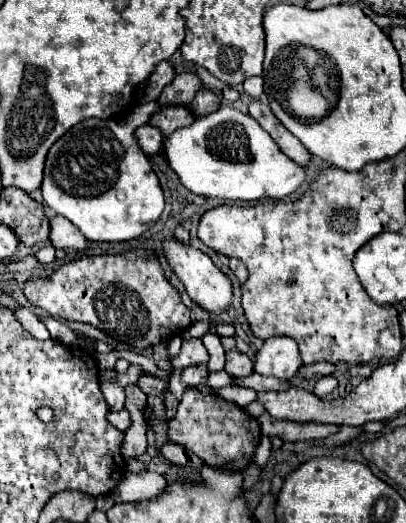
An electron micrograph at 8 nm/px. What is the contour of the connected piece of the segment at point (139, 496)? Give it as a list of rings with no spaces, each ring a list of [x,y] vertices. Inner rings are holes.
[[[127,472],[119,486],[111,492],[111,498],[115,502],[141,502],[141,500],[151,500],[157,498],[165,490],[167,482],[161,474],[155,472]]]

